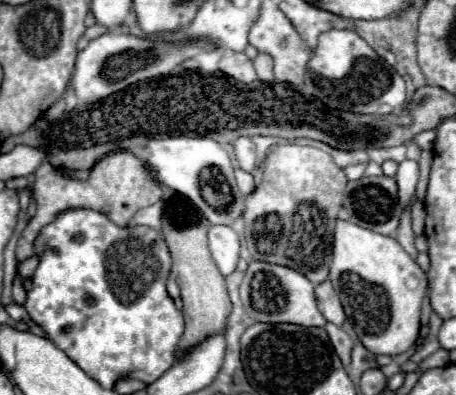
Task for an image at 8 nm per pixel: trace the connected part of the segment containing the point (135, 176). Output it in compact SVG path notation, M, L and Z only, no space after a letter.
M117 152L117 154L109 154L109 156L101 158L99 162L95 162L87 180L71 180L71 178L59 176L59 174L55 174L55 168L51 164L47 164L47 162L41 164L35 172L33 196L37 202L37 212L29 220L27 228L23 230L23 234L19 238L19 244L17 244L19 262L33 256L33 240L37 238L39 230L45 224L49 224L59 212L63 212L67 208L93 208L93 210L99 210L99 212L111 216L111 220L115 220L115 224L127 226L139 208L151 206L163 198L163 188L153 178L153 172L149 170L147 164L143 164L143 160L139 160L131 152Z

